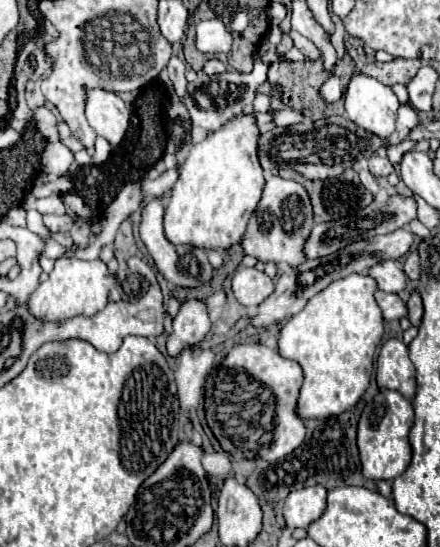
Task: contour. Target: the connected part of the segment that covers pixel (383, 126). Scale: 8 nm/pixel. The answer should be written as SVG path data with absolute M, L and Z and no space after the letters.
M355 73L347 85L345 117L357 127L387 139L395 131L399 101L391 87L373 77Z

